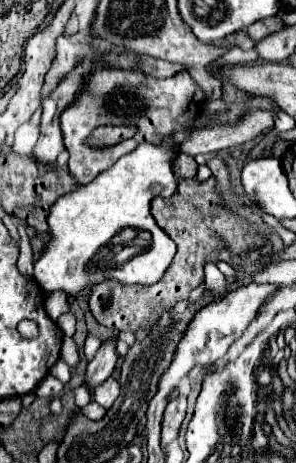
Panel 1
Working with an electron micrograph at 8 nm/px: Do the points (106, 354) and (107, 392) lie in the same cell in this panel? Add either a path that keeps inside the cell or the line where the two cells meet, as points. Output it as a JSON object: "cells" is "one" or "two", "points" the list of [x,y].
{"cells":"two","points":[[93,392],[95,388],[103,384],[103,382],[105,382],[107,378],[114,376]]}

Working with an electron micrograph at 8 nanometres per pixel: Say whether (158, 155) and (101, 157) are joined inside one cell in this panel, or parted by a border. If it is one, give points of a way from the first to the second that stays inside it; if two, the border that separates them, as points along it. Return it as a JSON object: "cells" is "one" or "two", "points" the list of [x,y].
{"cells":"two","points":[[90,183],[101,172],[111,168],[117,160],[133,152],[139,144],[152,142],[158,145],[159,142],[165,141],[167,138],[173,138]]}

